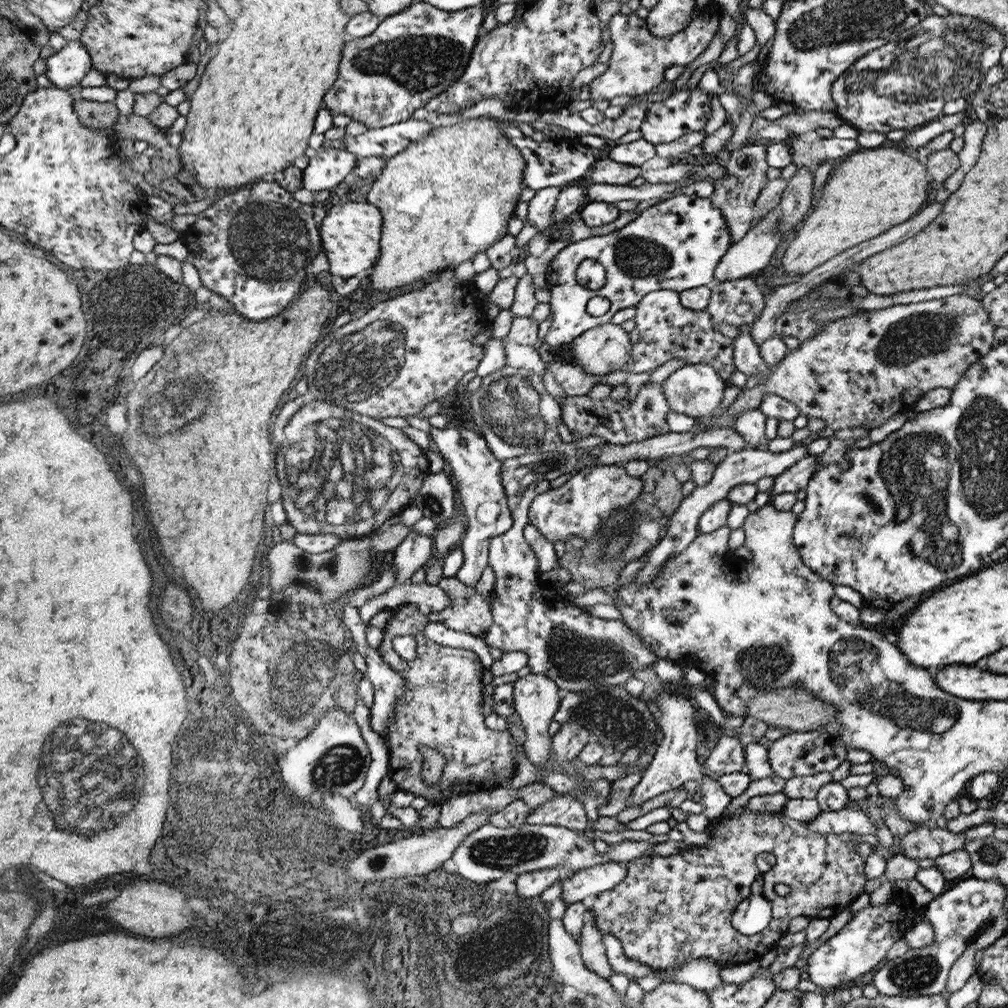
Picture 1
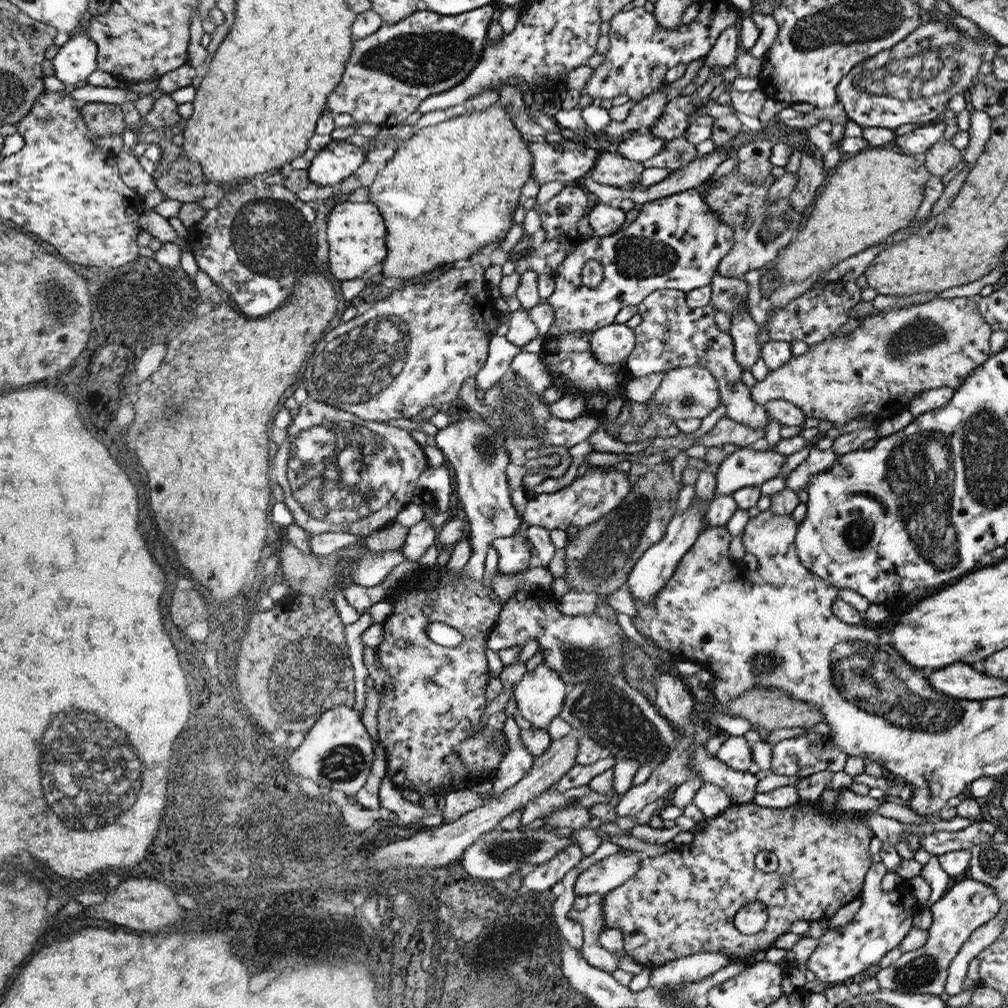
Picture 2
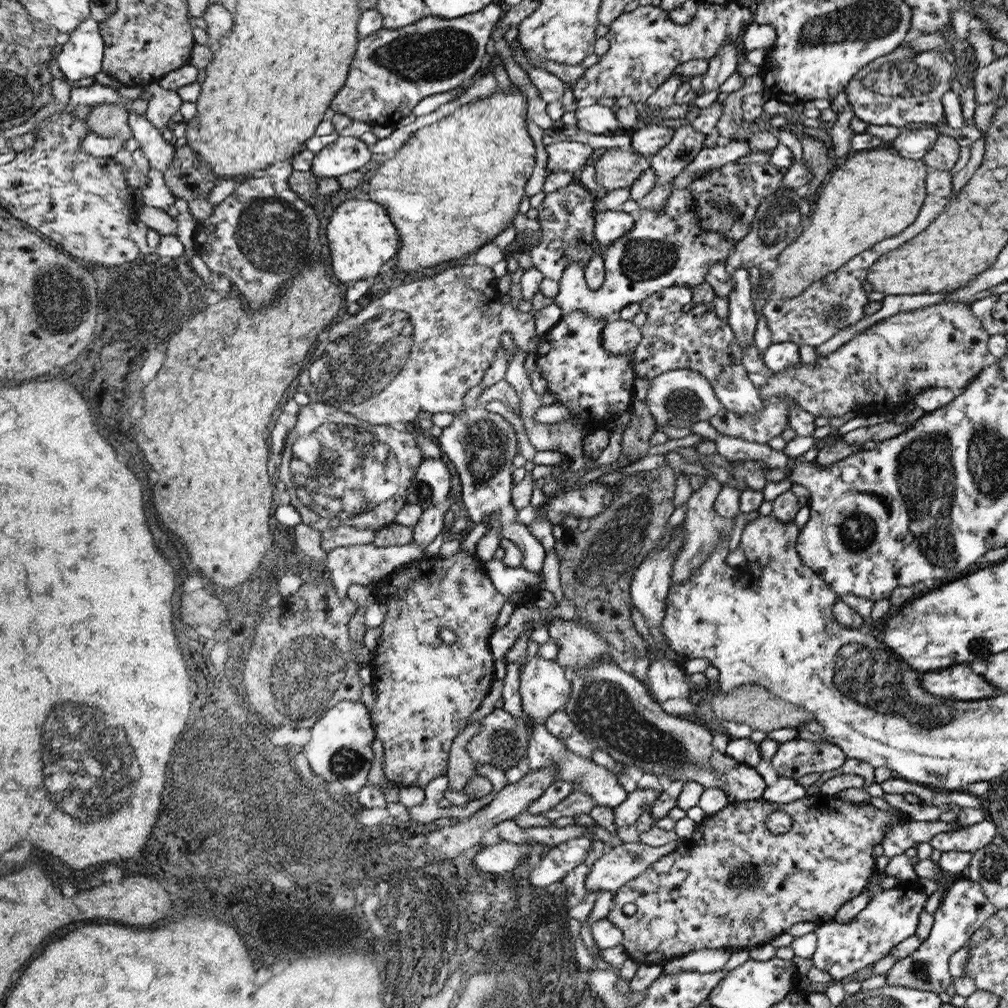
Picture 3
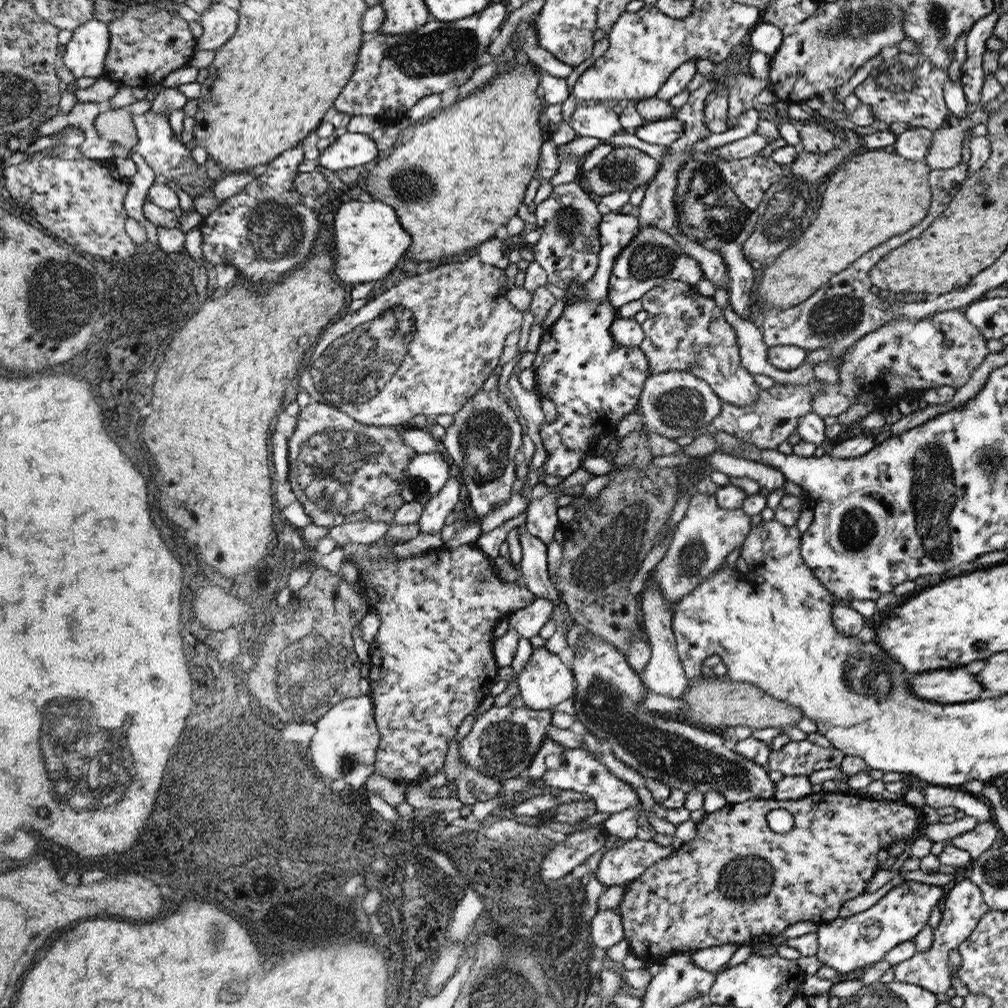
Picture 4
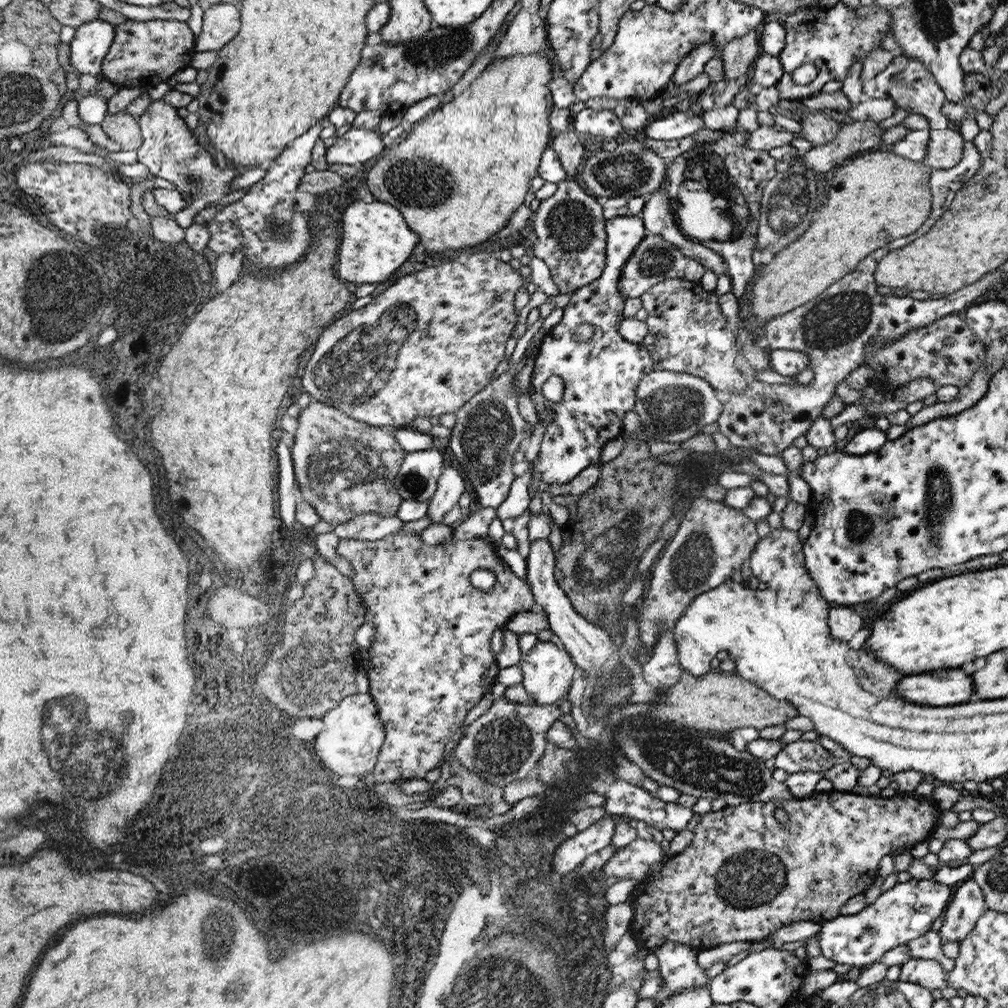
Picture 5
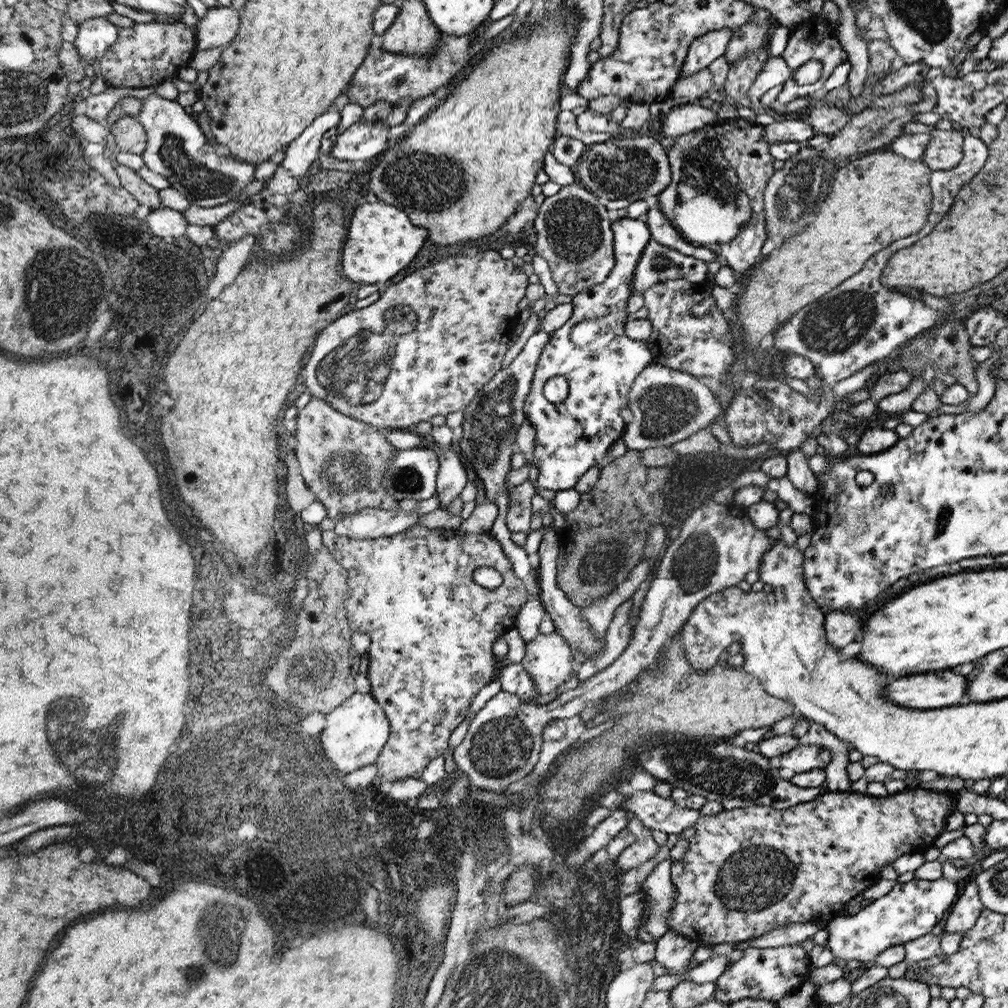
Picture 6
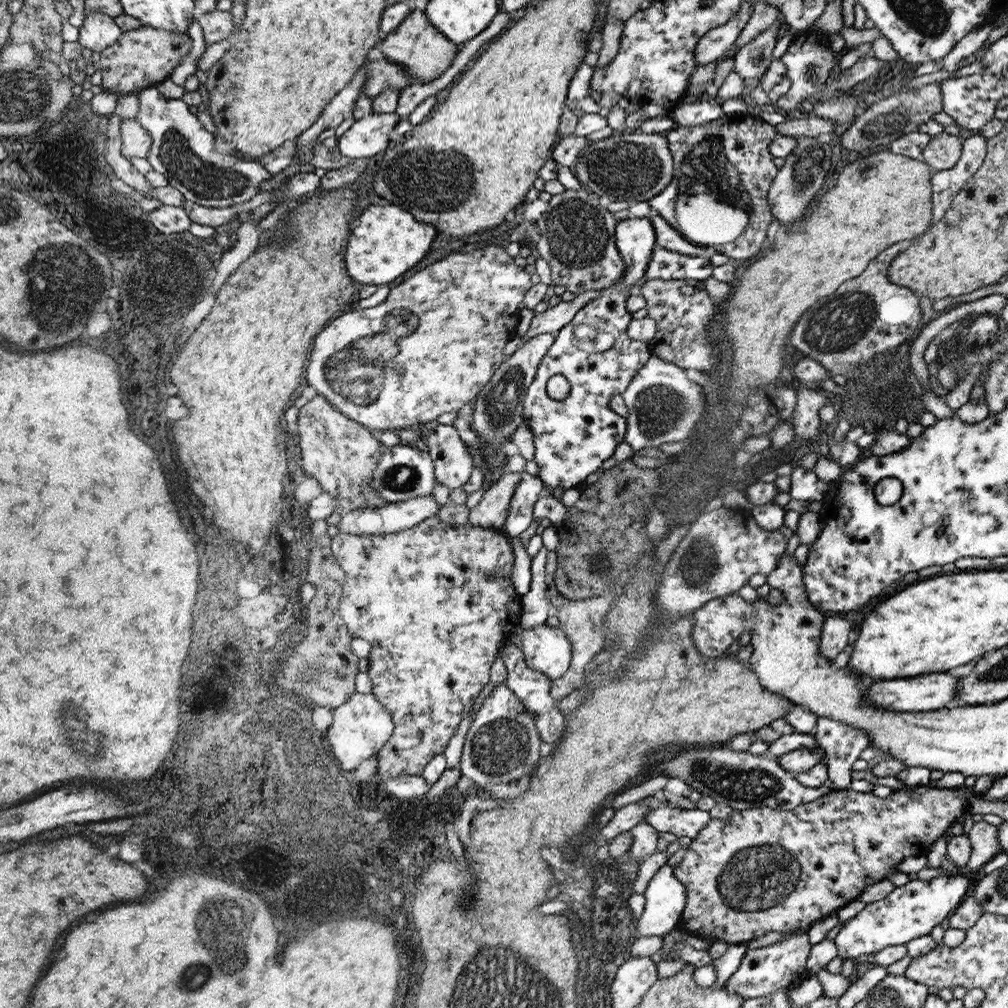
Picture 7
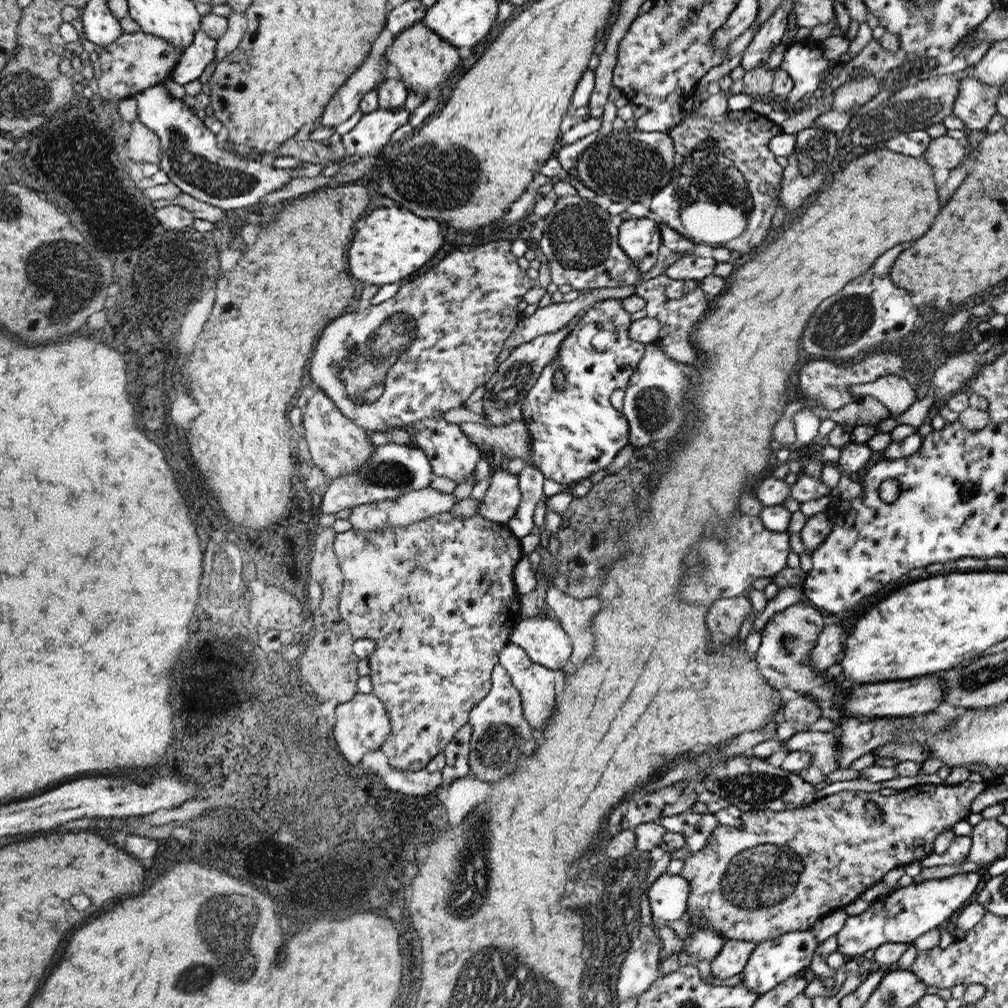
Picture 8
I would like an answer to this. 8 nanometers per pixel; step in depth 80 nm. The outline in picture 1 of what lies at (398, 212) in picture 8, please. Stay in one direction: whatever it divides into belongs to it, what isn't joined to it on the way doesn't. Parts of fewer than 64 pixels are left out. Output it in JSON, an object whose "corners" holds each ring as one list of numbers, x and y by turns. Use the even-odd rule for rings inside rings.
{"corners":[[350,201,346,204,330,204,320,228,323,235,324,255,330,264,330,274,342,278,356,276,358,272,372,268,382,255,382,212,376,205]]}

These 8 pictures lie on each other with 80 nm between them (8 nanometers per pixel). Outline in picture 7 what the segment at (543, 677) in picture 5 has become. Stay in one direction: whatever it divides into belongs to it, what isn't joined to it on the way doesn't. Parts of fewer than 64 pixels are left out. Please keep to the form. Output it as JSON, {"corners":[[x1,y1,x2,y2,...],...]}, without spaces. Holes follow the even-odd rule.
{"corners":[[545,622,530,630,520,626,514,633,521,638,528,668,544,673,552,682,567,672,573,650,562,629,551,628]]}

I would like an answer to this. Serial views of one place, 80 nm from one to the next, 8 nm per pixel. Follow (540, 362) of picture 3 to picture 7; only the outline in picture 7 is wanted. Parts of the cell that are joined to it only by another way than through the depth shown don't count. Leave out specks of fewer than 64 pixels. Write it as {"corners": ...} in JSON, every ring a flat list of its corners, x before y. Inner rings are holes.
{"corners":[[634,218,617,221,615,228,615,245,618,253,625,264,625,271,621,279,608,288,601,289,598,297,589,300,576,313,574,319,558,331,552,346,542,360,538,368,534,382,528,387,527,396,523,400,524,422,532,429,535,444,534,462,538,465,538,477,543,486,552,489,562,486,564,489,574,488,584,482,586,477,598,470,602,462,614,454,614,448,624,442,626,432,626,420,623,416,616,414,610,406,613,396,622,394,630,386,631,380,639,374,640,368,651,358,652,348,642,341,632,340,627,332,632,320,631,311,627,308,627,299,635,291,631,286,646,274,646,270,653,261,657,233,654,223,648,218],[588,326,590,336,580,336,578,328],[555,374,561,374,568,379,570,385,569,395,564,400,554,400,546,392,547,382]]}

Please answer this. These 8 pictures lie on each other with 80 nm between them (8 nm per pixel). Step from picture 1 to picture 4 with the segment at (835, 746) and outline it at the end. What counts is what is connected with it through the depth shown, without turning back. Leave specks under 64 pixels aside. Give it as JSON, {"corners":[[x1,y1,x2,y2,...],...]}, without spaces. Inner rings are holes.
{"corners":[[808,740,788,742,769,754,770,770,778,770,783,776,811,775,816,770,834,768,844,760,845,754,836,748,821,748]]}

